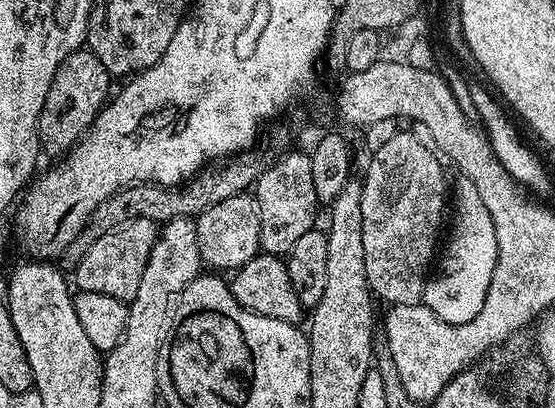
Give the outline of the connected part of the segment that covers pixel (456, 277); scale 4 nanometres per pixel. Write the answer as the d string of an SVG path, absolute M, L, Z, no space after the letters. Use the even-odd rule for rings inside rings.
M458 178L458 183L451 187L451 203L457 206L457 220L453 223L453 232L449 235L449 244L444 247L439 255L439 262L431 277L425 280L426 292L449 291L449 311L450 316L455 317L456 322L471 321L479 309L483 309L483 297L487 297L487 289L491 285L491 273L495 269L497 260L497 242L495 241L495 225L491 225L491 213L487 213L487 208L483 205L479 192L475 190L475 185L467 178Z

